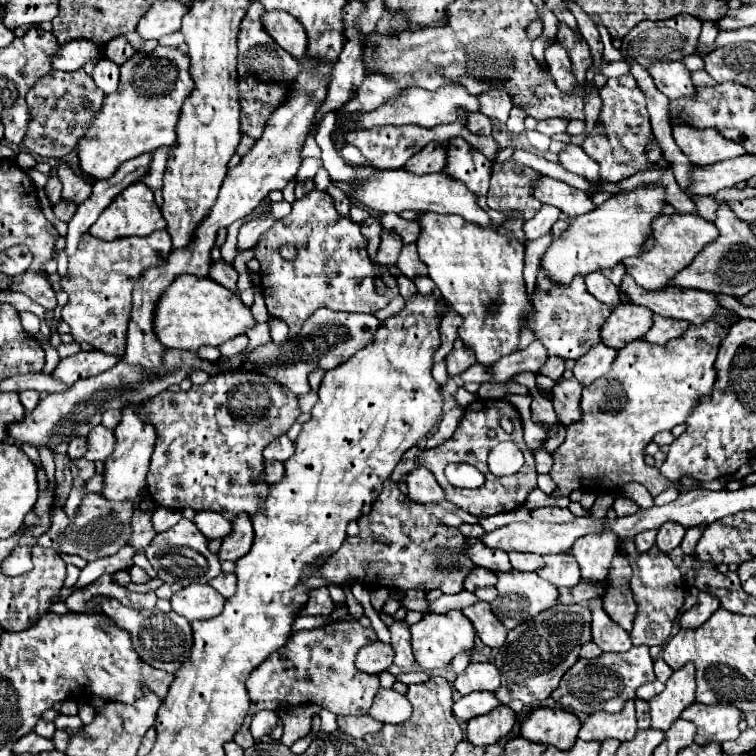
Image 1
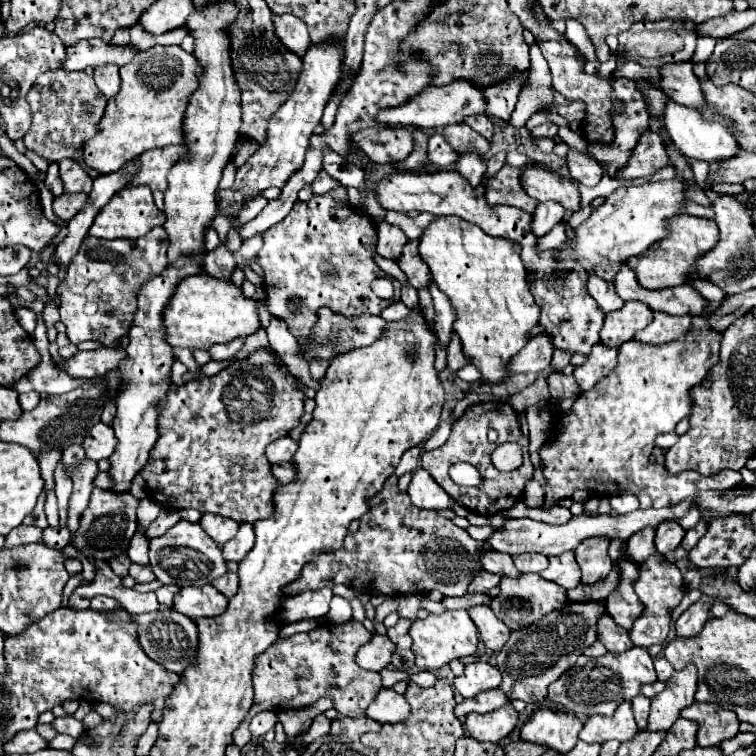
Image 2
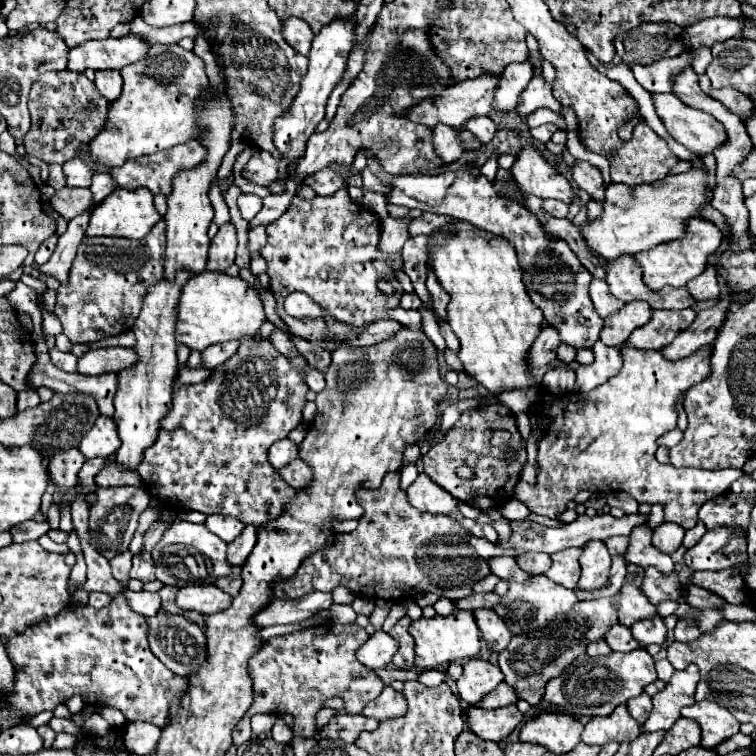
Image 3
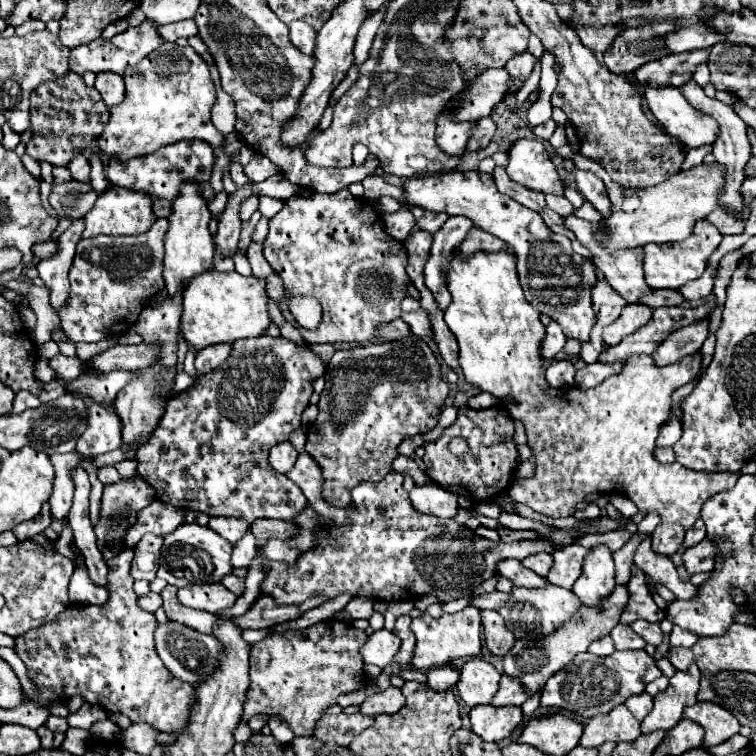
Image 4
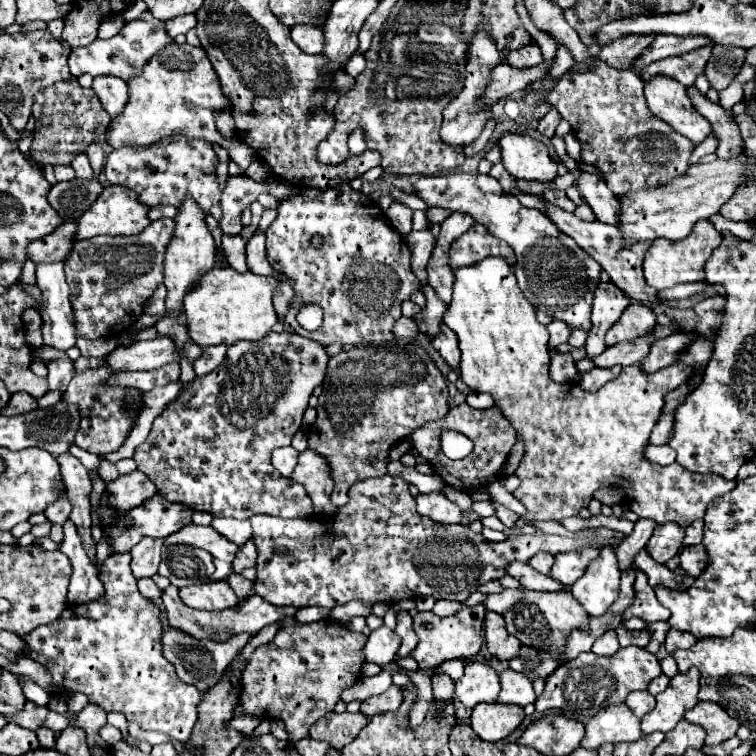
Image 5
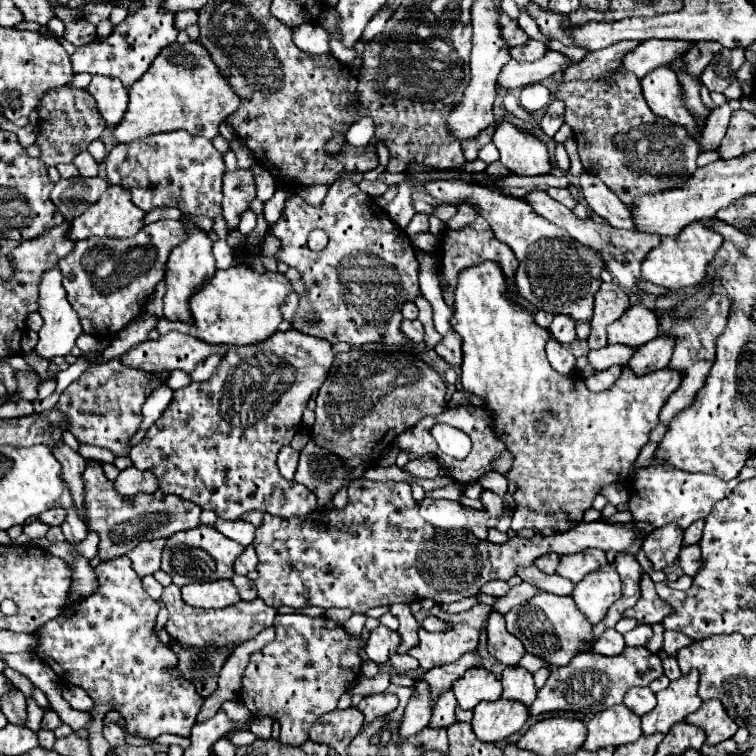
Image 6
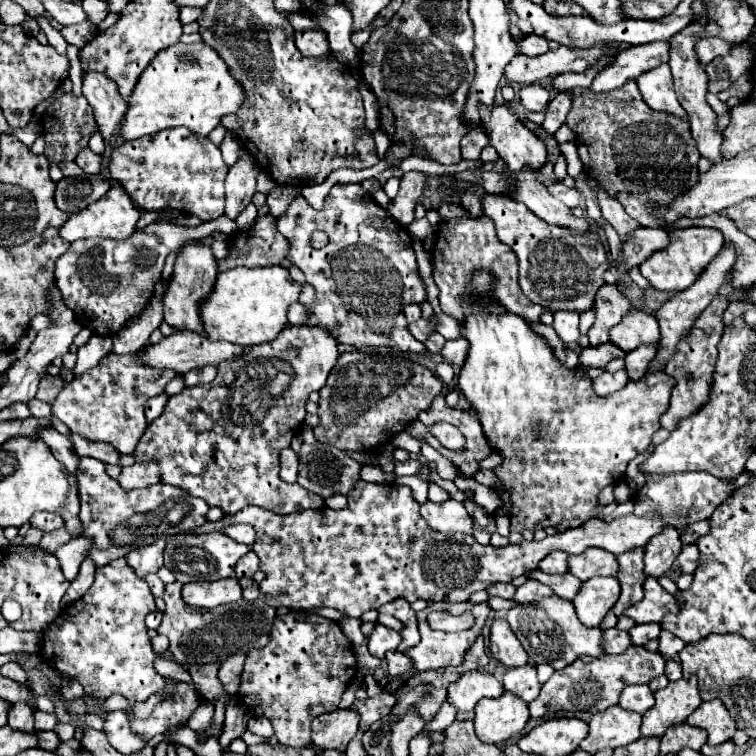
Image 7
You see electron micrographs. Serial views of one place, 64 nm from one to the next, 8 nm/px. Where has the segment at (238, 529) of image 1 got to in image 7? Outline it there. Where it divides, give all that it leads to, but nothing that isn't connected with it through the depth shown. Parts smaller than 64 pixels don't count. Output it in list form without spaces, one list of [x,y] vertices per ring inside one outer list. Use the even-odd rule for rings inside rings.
[[[250,550],[248,552],[248,556],[242,556],[240,558],[240,562],[236,564],[236,576],[238,578],[242,578],[242,576],[252,576],[256,570],[258,570],[258,564],[260,564],[260,560],[258,560],[258,556]]]

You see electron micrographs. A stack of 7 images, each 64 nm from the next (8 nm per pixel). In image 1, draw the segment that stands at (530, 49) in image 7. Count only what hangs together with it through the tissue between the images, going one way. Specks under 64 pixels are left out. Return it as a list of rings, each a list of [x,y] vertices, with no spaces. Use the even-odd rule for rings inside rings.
[[[502,88],[488,90],[480,94],[478,100],[480,100],[480,112],[484,116],[498,120],[498,122],[508,120],[508,112],[512,110],[512,100],[508,100],[508,92],[504,92]]]

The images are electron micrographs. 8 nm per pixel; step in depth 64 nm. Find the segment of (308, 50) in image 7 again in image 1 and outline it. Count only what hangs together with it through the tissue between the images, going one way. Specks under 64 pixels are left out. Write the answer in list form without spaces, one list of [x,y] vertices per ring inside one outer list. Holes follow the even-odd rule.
[[[266,10],[262,14],[262,26],[280,48],[296,56],[296,60],[302,60],[308,40],[306,32],[302,32],[302,24],[292,14],[284,10]]]

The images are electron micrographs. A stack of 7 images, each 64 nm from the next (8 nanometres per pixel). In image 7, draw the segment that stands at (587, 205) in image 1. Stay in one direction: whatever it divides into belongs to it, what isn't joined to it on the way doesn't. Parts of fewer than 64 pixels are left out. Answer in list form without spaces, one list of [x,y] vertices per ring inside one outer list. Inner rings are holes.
[[[494,106],[492,112],[490,108],[480,108],[480,112],[488,112],[488,116],[484,116],[484,130],[490,136],[490,144],[498,150],[500,158],[506,162],[508,168],[512,168],[512,172],[530,168],[530,170],[540,170],[546,164],[546,146],[544,142],[534,136],[520,120],[518,114],[512,106]]]

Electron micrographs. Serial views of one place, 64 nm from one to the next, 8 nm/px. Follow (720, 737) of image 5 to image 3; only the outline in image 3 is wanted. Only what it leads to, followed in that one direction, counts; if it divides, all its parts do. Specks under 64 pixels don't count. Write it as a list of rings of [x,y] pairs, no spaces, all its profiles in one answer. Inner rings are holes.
[[[710,700],[694,702],[692,706],[682,708],[682,716],[692,718],[700,724],[700,730],[702,730],[702,742],[700,744],[704,748],[718,746],[726,738],[734,736],[740,728],[740,722],[732,716],[732,712],[728,712],[726,708],[722,708]]]

